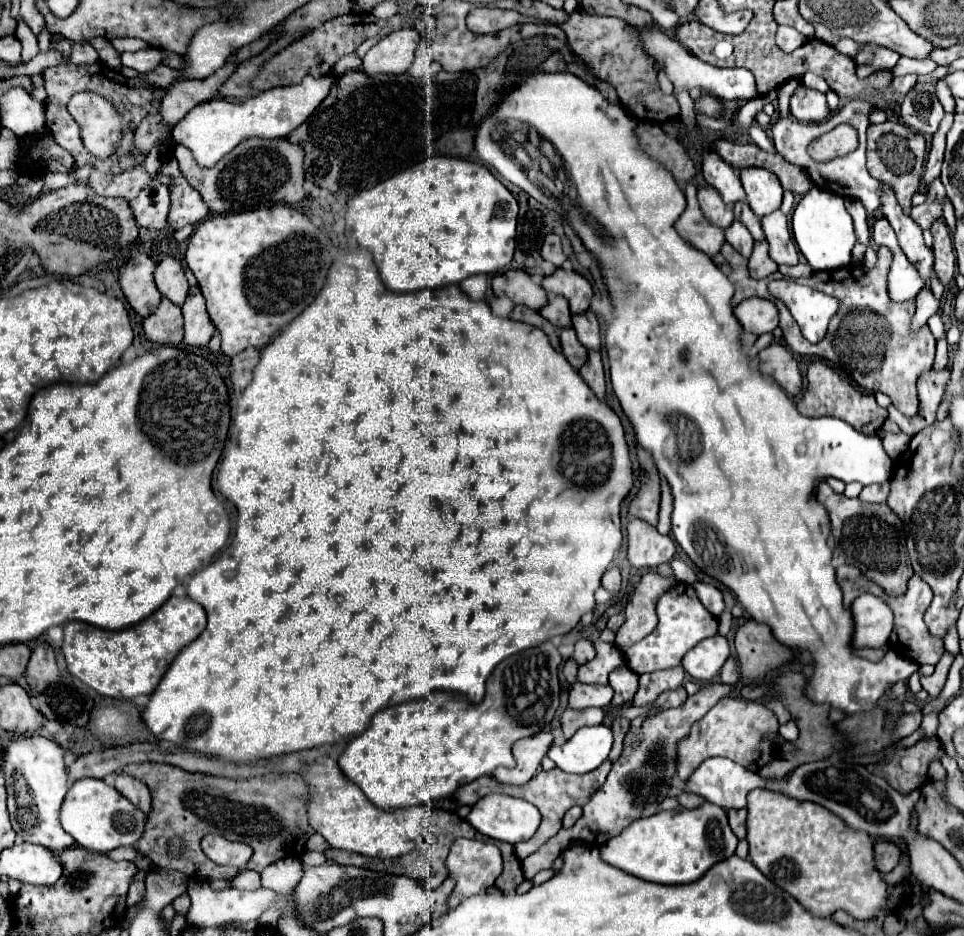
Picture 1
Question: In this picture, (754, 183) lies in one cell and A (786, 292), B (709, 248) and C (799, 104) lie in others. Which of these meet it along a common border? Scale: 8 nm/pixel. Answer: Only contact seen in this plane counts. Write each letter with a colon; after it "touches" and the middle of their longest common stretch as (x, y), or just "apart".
A: apart
B: apart
C: apart

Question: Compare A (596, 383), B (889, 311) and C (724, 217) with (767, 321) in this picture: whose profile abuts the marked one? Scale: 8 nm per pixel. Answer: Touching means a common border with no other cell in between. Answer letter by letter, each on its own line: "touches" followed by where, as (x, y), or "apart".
A: apart
B: touches (777, 310)
C: apart

